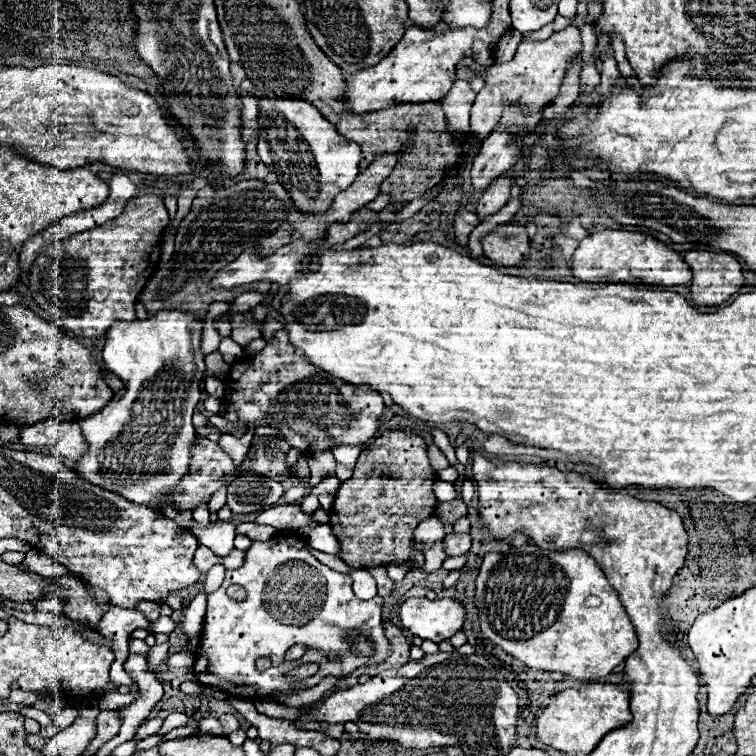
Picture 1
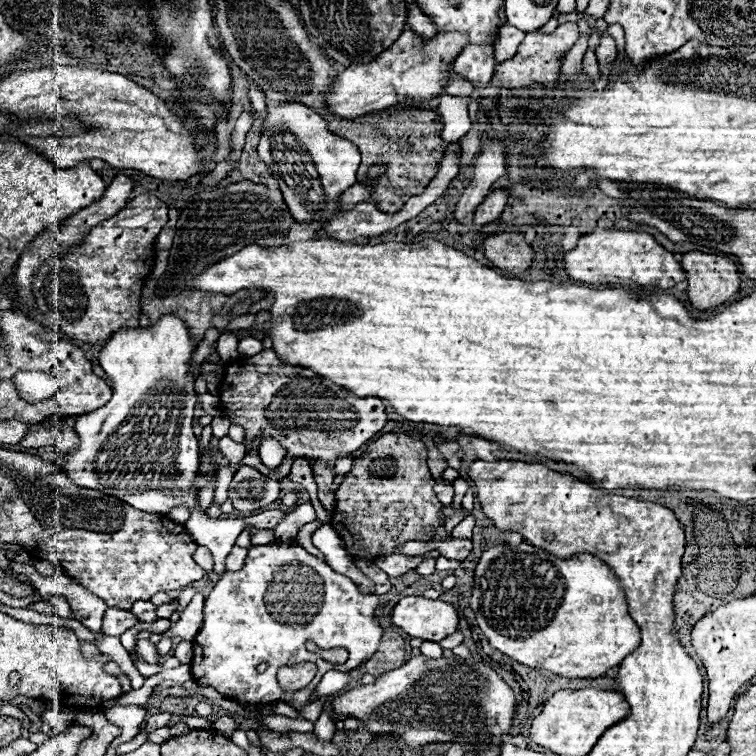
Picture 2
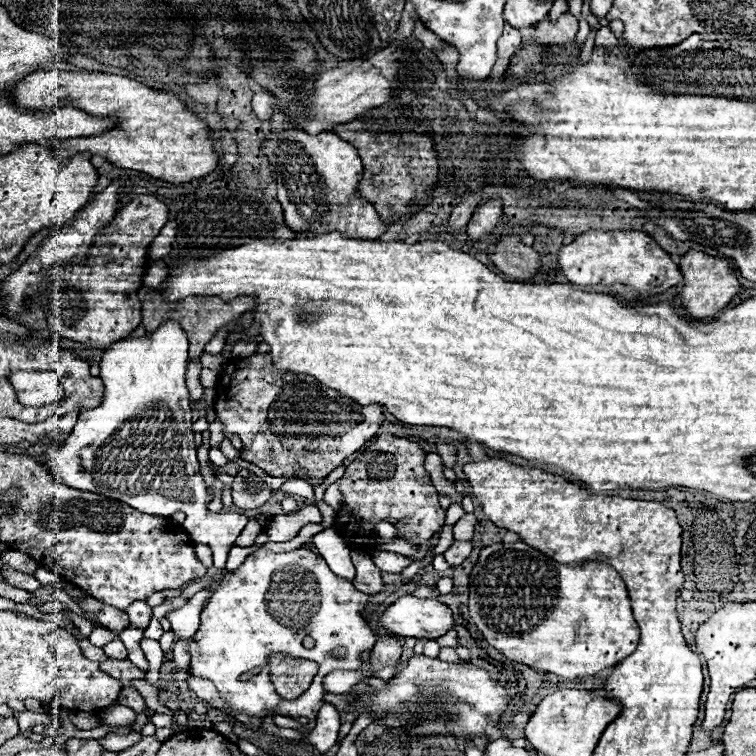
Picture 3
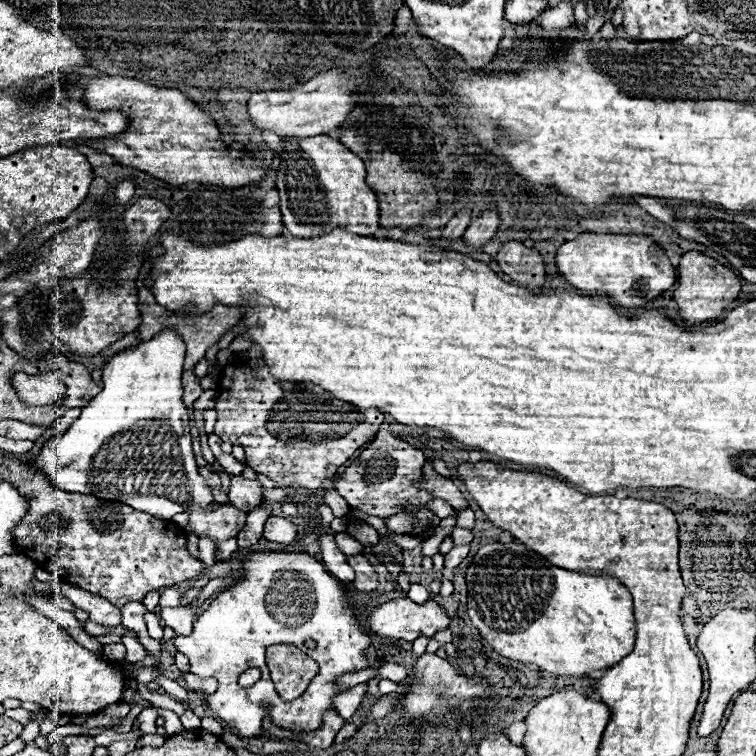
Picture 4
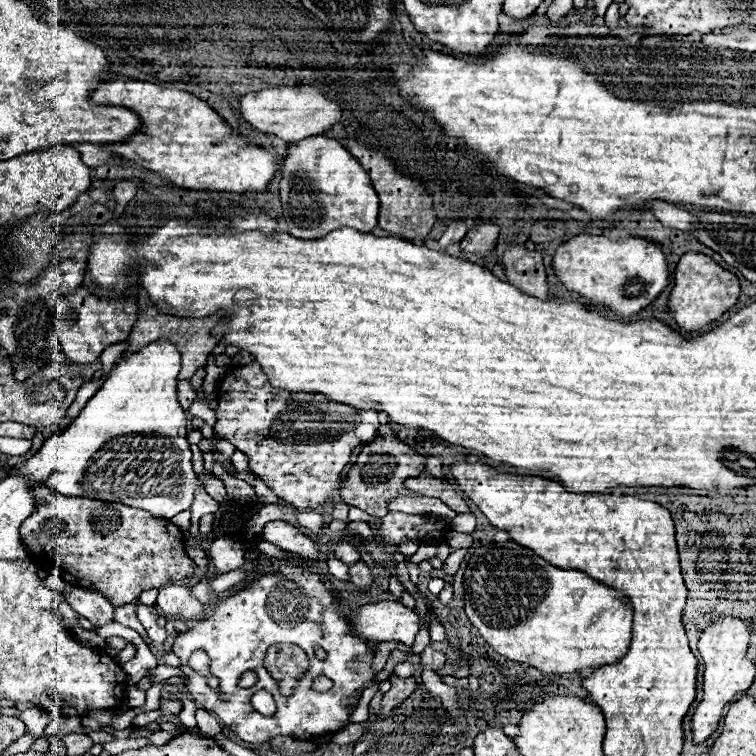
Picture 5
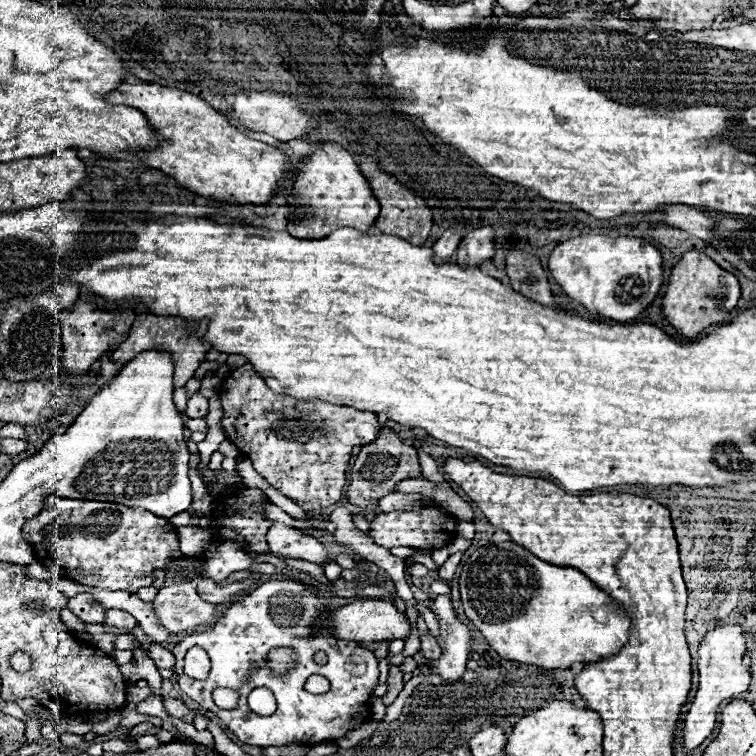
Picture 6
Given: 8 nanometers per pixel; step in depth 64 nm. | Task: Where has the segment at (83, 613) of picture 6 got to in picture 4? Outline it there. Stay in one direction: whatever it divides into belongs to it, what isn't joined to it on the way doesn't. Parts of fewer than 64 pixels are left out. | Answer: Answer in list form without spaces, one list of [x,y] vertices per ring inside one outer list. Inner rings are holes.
[[[62,584],[62,594],[80,610],[88,612],[88,618],[96,624],[102,626],[118,626],[120,624],[120,610],[112,604],[108,604],[108,600],[100,598],[100,596],[92,596],[90,592],[84,592],[82,588],[70,586],[70,584]]]

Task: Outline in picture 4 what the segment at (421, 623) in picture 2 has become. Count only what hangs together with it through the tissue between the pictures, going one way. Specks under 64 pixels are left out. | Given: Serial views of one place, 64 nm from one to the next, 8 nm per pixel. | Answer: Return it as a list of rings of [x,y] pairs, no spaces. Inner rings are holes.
[[[396,598],[396,600],[390,600],[386,604],[372,608],[372,612],[366,616],[364,628],[374,636],[414,642],[420,636],[434,636],[438,630],[446,628],[448,624],[450,624],[450,618],[446,616],[446,612],[436,602],[428,600],[426,604],[416,604],[410,598]]]

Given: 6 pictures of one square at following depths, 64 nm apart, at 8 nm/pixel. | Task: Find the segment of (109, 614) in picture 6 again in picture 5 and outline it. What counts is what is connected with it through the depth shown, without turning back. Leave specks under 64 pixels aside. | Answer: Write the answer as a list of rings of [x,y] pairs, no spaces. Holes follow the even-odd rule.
[[[126,604],[126,606],[118,606],[118,608],[114,608],[114,622],[134,628],[134,630],[142,636],[143,640],[148,643],[149,638],[147,637],[146,632],[144,632],[140,620],[136,618],[136,612],[134,612],[134,606],[132,606],[132,604]]]

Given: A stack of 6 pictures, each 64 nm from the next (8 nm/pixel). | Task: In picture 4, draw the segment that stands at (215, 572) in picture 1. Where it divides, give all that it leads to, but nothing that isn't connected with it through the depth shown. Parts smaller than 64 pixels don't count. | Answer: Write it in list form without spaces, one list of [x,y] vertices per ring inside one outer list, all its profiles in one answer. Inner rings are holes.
[[[168,330],[168,332],[160,332],[160,336],[154,336],[152,340],[144,342],[144,344],[130,346],[130,348],[126,348],[126,350],[110,356],[110,360],[106,360],[106,362],[104,362],[104,368],[102,368],[102,382],[104,382],[104,386],[102,386],[100,394],[94,396],[86,408],[82,408],[78,420],[76,420],[64,434],[60,434],[58,438],[50,440],[50,442],[42,448],[42,452],[38,454],[38,458],[32,462],[32,466],[34,466],[38,472],[42,472],[44,476],[48,476],[50,482],[56,484],[56,486],[58,486],[60,490],[64,490],[64,492],[90,494],[90,496],[96,496],[96,498],[102,498],[102,500],[116,500],[116,502],[122,502],[122,504],[126,504],[126,506],[132,506],[132,508],[136,508],[136,510],[140,510],[140,512],[148,512],[148,514],[152,514],[152,516],[156,516],[156,518],[172,518],[176,512],[192,512],[192,514],[190,514],[190,524],[188,524],[186,530],[188,530],[188,532],[192,530],[192,532],[196,532],[198,536],[210,536],[210,538],[214,540],[214,544],[220,544],[220,542],[224,542],[224,540],[228,540],[228,538],[234,538],[234,536],[242,530],[242,526],[244,526],[244,522],[246,522],[246,512],[234,508],[232,504],[222,504],[222,506],[220,506],[218,510],[214,510],[214,512],[204,510],[204,508],[208,506],[208,502],[210,502],[210,500],[208,500],[208,484],[206,484],[206,480],[198,474],[198,468],[196,468],[196,460],[194,460],[194,454],[192,454],[192,440],[190,440],[190,412],[188,412],[188,408],[186,408],[184,402],[182,402],[182,382],[180,382],[180,378],[182,378],[184,354],[186,354],[186,352],[184,352],[184,344],[182,344],[180,336],[176,336],[176,332],[172,332],[172,330]],[[102,448],[104,448],[104,460],[92,460],[92,458],[98,454],[98,450],[102,450]]]

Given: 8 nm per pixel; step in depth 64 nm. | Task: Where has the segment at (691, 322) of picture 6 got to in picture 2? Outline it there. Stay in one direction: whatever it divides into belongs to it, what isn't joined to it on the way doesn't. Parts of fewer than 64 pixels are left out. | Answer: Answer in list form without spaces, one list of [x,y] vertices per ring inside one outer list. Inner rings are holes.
[[[688,252],[682,256],[682,268],[686,272],[688,280],[688,304],[692,306],[694,312],[708,312],[732,298],[740,290],[740,278],[738,278],[738,268],[734,262],[730,262],[726,256],[714,256],[714,254],[704,254],[704,252]]]

